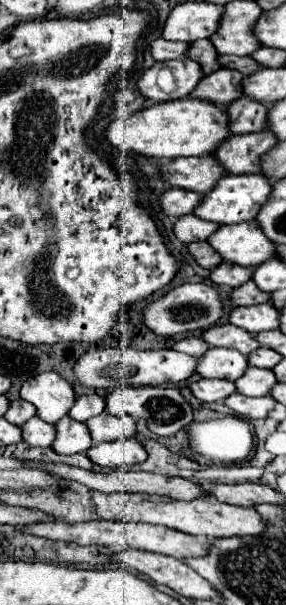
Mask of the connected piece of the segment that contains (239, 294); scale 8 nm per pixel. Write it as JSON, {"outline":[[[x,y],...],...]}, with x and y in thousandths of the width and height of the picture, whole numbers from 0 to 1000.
{"outline":[[[867,463],[867,466],[846,469],[839,476],[818,476],[818,479],[811,479],[804,496],[811,496],[825,506],[881,506],[881,502],[937,499],[937,496],[944,496],[944,486],[909,483],[909,479],[881,469],[881,463]]]}

